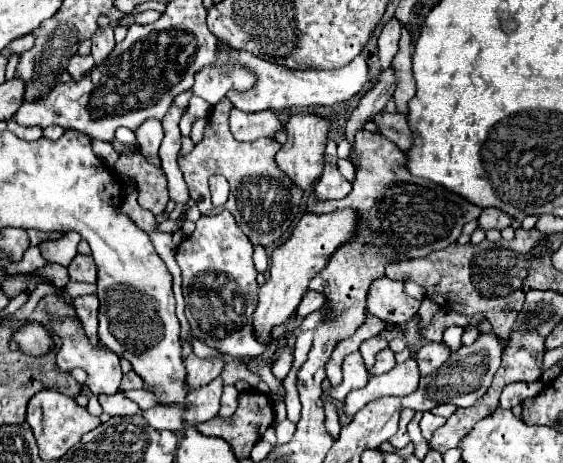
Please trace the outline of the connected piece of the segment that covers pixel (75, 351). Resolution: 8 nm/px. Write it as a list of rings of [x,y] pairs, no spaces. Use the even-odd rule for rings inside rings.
[[[62,317],[62,319],[56,319],[54,321],[54,329],[58,333],[58,337],[62,339],[62,347],[56,355],[56,363],[62,371],[70,371],[74,367],[80,367],[88,373],[88,389],[94,393],[94,395],[114,395],[120,387],[120,379],[122,379],[122,371],[120,371],[120,359],[116,353],[112,353],[110,349],[102,349],[102,347],[92,347],[84,335],[84,329],[82,325],[76,321],[76,319],[68,319],[68,317]]]

